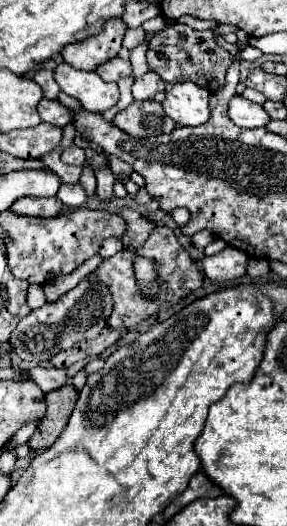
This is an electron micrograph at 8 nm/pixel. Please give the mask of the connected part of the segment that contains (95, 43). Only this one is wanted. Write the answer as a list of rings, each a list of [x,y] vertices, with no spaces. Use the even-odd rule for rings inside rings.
[[[119,18],[111,20],[103,28],[103,32],[87,38],[79,44],[65,46],[65,52],[61,52],[61,56],[73,68],[97,70],[97,66],[113,60],[119,54],[125,30],[127,30],[127,26],[123,20],[119,20]]]

